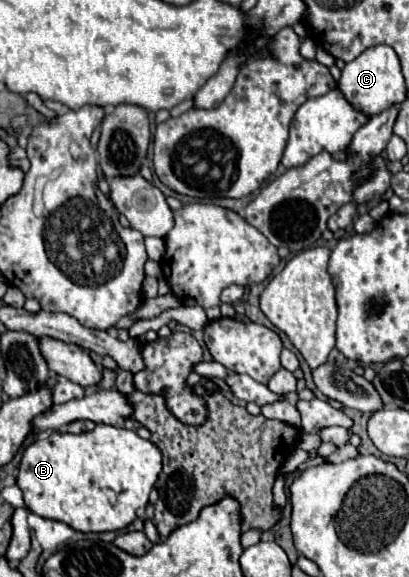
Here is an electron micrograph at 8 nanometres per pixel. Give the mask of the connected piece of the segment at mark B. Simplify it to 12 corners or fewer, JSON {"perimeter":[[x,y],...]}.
{"perimeter":[[134,430],[52,432],[22,456],[32,514],[128,528],[162,454]]}

